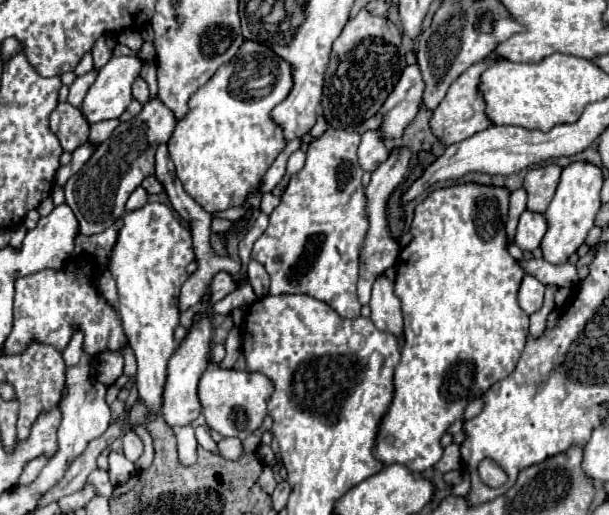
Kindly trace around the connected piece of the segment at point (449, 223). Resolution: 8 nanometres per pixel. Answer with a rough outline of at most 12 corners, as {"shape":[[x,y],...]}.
{"shape":[[454,185],[396,261],[404,335],[374,441],[422,473],[508,377],[528,315],[510,191]]}

